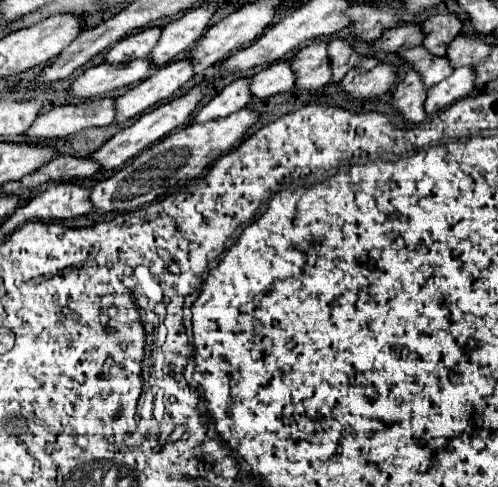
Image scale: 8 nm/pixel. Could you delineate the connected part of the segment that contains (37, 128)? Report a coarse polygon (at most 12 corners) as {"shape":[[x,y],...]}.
{"shape":[[111,98],[65,104],[39,114],[31,142],[69,138],[115,118]]}

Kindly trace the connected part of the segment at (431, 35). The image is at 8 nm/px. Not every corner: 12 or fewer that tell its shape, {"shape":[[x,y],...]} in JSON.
{"shape":[[449,12],[429,16],[421,26],[423,46],[445,56],[463,22]]}

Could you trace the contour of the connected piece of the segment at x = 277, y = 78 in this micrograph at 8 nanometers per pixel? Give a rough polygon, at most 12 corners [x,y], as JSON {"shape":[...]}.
{"shape":[[275,62],[253,76],[251,96],[257,102],[289,92],[293,70]]}

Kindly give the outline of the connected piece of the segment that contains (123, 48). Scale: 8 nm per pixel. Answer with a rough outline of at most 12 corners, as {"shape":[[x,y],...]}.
{"shape":[[145,28],[117,42],[105,56],[107,64],[147,58],[161,28]]}

